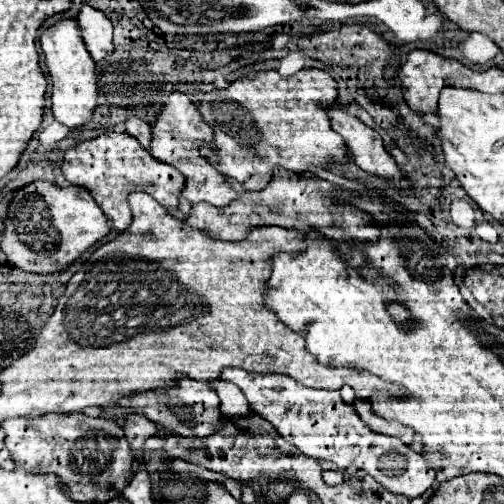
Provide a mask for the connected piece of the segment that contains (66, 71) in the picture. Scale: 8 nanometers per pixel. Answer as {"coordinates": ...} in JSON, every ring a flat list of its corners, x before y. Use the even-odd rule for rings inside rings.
{"coordinates":[[64,18,56,22,52,28,42,32,40,44,42,44,44,58,46,58,48,74,52,78,54,118,68,128,80,128,88,124,98,106,98,76,96,76,94,62,90,60,90,54,86,52,86,46,82,44,82,36,78,32,76,20]]}

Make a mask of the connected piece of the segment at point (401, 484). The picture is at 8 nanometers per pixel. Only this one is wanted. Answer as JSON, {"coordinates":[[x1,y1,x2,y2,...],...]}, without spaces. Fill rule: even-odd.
{"coordinates":[[226,368,222,380,236,384,252,404,254,412,268,420,280,436,310,458,330,460,342,470,348,466,362,468,388,492,408,496,410,500,422,496,436,478,430,464,426,464,426,460,402,440,372,432,360,420,354,406,342,400,340,392,306,388,284,374,254,374,240,368]]}

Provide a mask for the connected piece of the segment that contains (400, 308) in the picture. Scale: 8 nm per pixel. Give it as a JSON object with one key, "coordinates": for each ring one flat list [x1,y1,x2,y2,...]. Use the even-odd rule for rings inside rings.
{"coordinates":[[390,302,390,304,388,304,388,310,394,321,399,325,404,326,410,321,410,315,407,312,406,306,399,304,402,303,396,302,396,304,394,304,394,302]]}

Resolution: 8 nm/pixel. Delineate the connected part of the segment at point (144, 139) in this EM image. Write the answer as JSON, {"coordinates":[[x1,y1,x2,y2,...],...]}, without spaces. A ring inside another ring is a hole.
{"coordinates":[[130,116,126,120,126,132,130,136,134,136,142,144,142,148,148,150,148,146,150,146,150,124,148,122,144,122,138,116]]}

